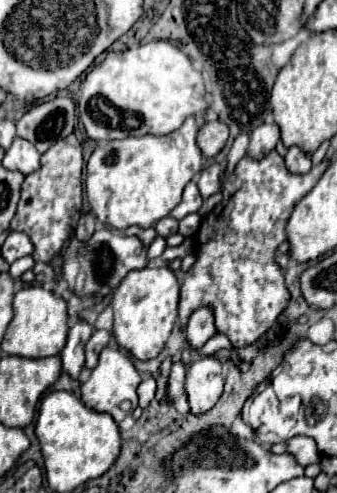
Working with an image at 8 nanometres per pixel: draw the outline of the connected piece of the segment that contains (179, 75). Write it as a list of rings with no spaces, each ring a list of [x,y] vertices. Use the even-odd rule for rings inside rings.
[[[159,40],[123,52],[107,52],[105,60],[97,64],[91,72],[87,72],[85,80],[81,82],[81,98],[77,102],[77,110],[87,136],[93,140],[115,140],[145,134],[163,136],[177,130],[185,122],[185,118],[195,116],[207,108],[203,94],[203,78],[191,66],[191,60],[175,44]]]

